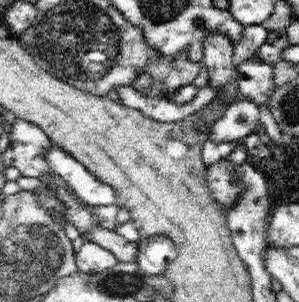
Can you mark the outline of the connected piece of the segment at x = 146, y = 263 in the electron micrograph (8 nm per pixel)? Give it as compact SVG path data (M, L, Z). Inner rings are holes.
M155 234L150 238L141 239L138 243L136 262L140 270L150 276L163 274L165 266L176 256L179 250L165 236Z

